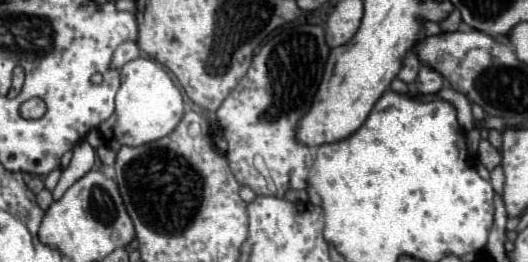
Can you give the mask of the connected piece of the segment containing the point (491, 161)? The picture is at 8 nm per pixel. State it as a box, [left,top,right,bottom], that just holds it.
[478,141,500,171]

